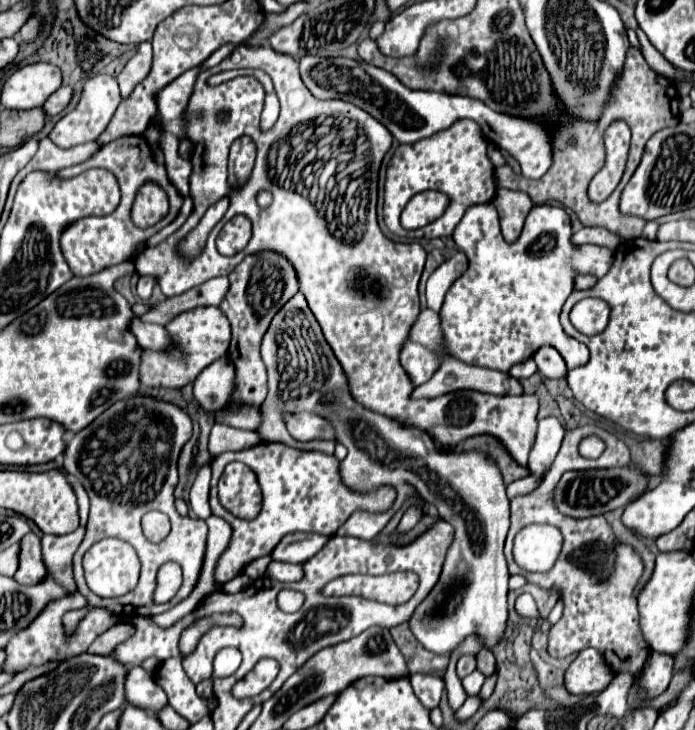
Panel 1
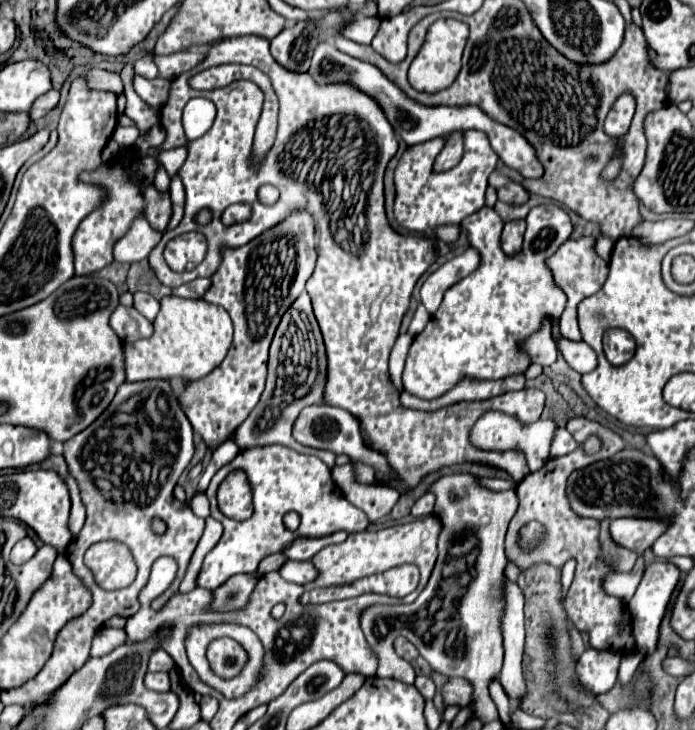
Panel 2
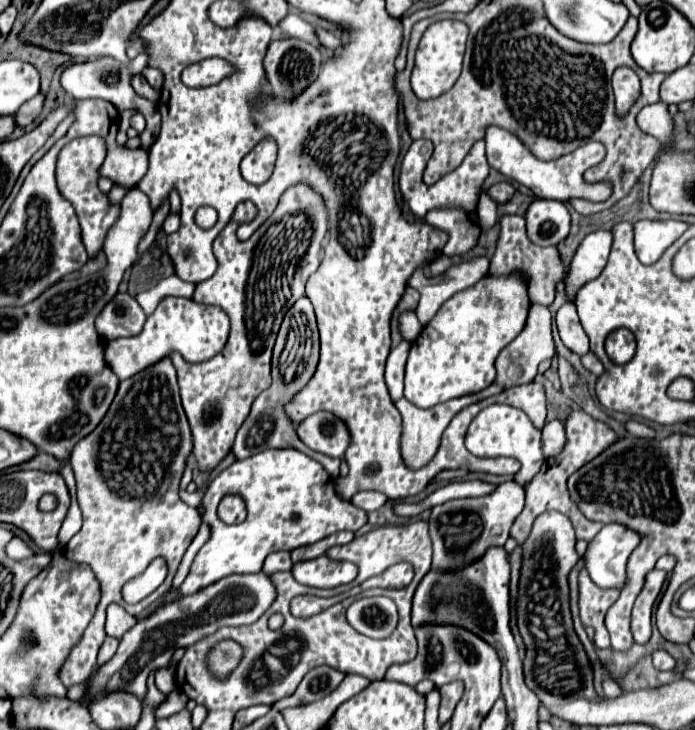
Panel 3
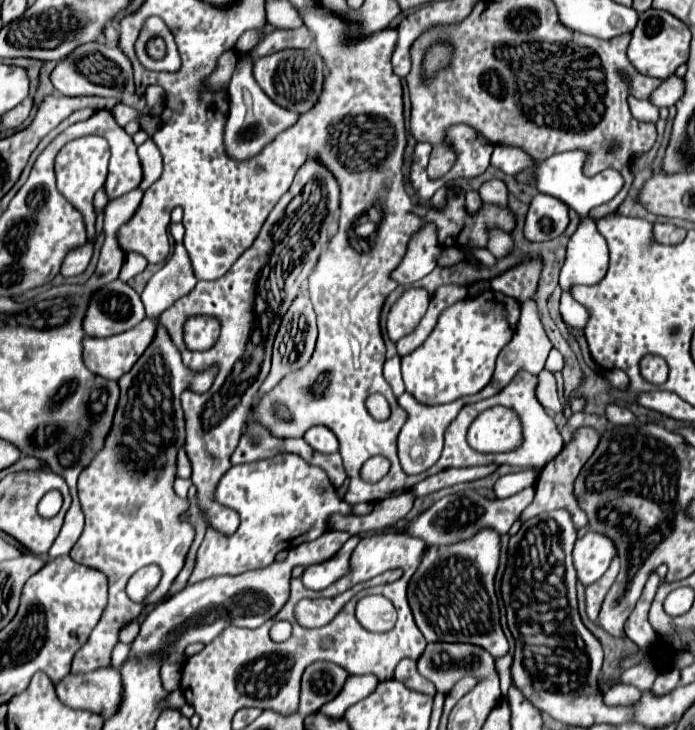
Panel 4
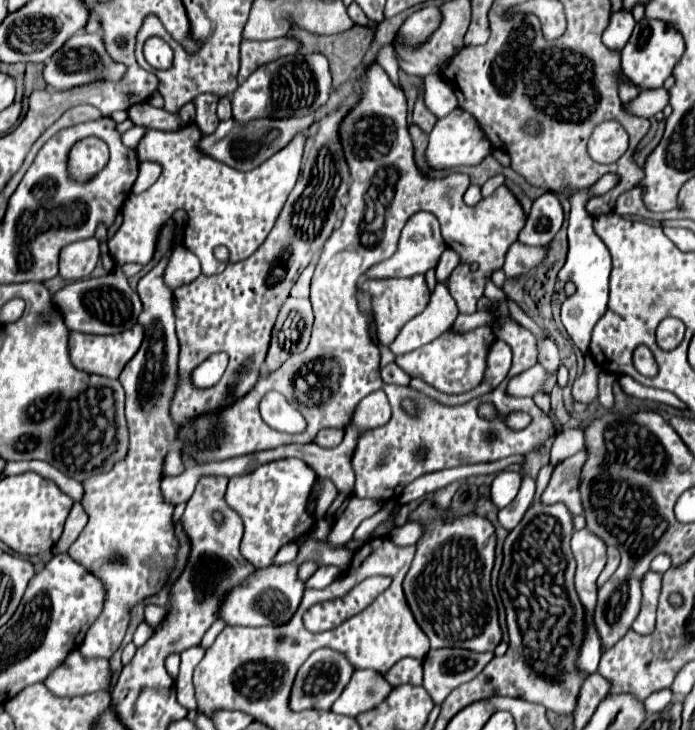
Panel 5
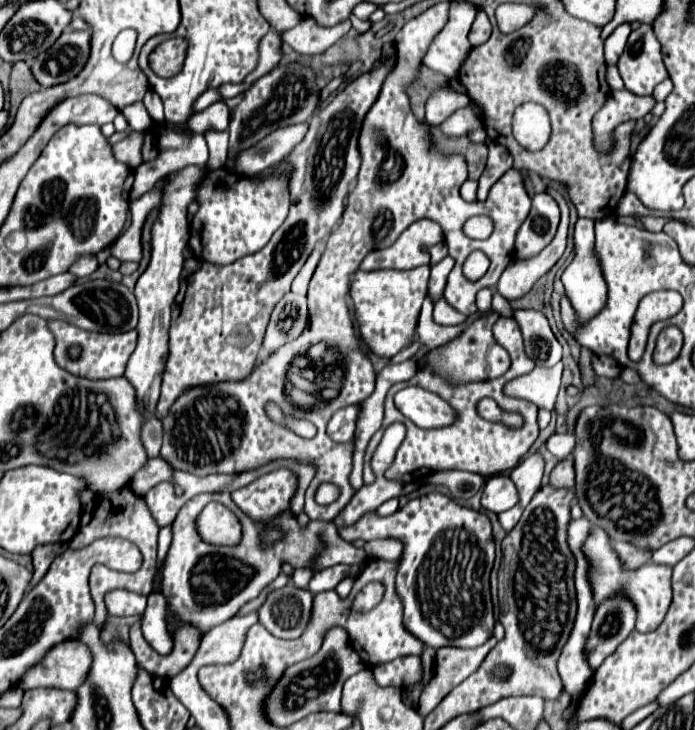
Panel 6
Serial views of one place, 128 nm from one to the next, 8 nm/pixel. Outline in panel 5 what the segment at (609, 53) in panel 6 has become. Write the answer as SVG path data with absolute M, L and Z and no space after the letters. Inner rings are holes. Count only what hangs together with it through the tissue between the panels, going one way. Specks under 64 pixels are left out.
M616 12L612 14L610 18L610 24L608 28L604 30L604 36L602 36L602 42L604 46L608 46L610 50L622 50L624 44L628 42L630 34L632 34L632 28L634 28L634 18L630 12Z

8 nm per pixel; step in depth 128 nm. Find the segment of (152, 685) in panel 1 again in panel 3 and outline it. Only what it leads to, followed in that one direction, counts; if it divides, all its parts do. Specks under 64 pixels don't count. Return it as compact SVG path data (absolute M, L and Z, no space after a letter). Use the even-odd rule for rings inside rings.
M174 668L156 670L156 688L164 694L170 694L176 688L176 670Z

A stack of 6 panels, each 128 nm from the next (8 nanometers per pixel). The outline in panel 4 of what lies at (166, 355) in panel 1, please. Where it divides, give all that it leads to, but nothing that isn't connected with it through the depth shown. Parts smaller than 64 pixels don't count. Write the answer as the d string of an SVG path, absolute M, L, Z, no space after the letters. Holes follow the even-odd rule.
M196 316L196 318L188 320L186 330L184 330L186 346L190 350L212 348L212 344L216 342L216 336L218 336L218 328L220 328L220 324L216 324L216 320L212 320L210 316ZM144 318L130 332L112 336L112 338L84 338L82 340L82 360L86 368L102 378L118 380L122 374L132 368L134 360L140 358L148 342L156 332L156 324L150 318Z

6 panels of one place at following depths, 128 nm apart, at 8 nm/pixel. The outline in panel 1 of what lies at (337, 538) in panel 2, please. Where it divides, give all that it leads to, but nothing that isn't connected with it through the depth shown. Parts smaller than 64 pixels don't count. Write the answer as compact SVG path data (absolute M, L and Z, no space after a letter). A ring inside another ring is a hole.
M292 532L279 542L273 550L271 558L275 561L302 564L306 560L310 560L316 552L320 552L328 540L330 540L330 536Z

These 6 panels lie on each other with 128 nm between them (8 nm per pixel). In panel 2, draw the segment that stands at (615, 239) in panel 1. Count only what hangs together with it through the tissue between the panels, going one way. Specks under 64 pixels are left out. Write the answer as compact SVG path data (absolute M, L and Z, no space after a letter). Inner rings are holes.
M580 238L580 240L566 240L548 260L546 260L546 266L552 270L552 276L554 276L554 284L558 288L564 290L564 294L568 296L568 302L566 302L566 308L560 316L560 334L566 338L566 340L572 340L572 342L580 342L582 340L582 334L580 334L580 328L578 328L578 318L576 318L576 308L578 304L586 298L586 296L592 296L596 290L602 288L608 273L608 263L602 260L597 254L594 254L594 242L596 238Z

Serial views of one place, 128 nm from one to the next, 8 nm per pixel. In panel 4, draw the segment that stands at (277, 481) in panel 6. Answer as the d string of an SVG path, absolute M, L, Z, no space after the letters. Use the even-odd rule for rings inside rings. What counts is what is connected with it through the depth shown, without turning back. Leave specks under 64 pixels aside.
M278 454L252 464L232 466L216 488L216 500L238 512L240 528L232 536L220 536L220 532L214 530L206 532L188 584L220 574L242 574L246 570L266 568L278 552L300 542L316 540L328 528L326 520L330 514L350 514L350 504L336 496L326 472L310 466L296 454Z

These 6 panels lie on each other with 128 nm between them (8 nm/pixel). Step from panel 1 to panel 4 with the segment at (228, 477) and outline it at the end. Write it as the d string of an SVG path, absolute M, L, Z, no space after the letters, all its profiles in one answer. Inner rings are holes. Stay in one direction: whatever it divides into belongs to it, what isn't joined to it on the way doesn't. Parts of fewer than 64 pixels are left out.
M308 158L298 170L290 190L270 212L252 248L248 248L248 252L236 260L230 272L218 280L200 280L192 292L176 300L160 316L160 322L168 328L168 334L180 348L182 360L188 368L200 370L214 362L220 364L216 382L206 394L182 394L182 410L186 420L184 450L192 464L192 482L198 490L198 508L204 510L204 520L208 526L226 536L238 530L240 518L234 510L214 502L214 486L232 466L230 456L242 436L248 406L252 406L260 384L270 372L272 344L280 320L316 266L324 244L328 244L324 222L330 216L330 208L338 210L338 206L340 186L336 176L318 158ZM190 316L218 318L220 336L210 350L194 352L186 348L182 328Z

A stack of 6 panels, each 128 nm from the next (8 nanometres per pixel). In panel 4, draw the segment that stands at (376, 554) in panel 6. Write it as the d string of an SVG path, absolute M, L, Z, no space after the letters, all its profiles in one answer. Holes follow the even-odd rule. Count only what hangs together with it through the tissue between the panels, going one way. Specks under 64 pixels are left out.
M534 486L524 488L522 492L506 498L506 500L488 500L488 498L480 496L476 490L462 490L456 494L448 494L442 500L438 500L436 504L432 504L405 532L418 536L428 546L464 540L468 536L474 536L480 528L486 528L486 526L494 528L498 534L506 534L510 530L510 526L516 522L516 518L522 514L522 510L532 502L532 498L534 498Z

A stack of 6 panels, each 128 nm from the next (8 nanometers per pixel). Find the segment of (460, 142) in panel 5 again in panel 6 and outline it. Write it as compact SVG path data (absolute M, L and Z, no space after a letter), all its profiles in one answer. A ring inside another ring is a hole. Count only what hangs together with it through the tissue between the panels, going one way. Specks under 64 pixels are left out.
M466 106L466 108L460 108L456 110L452 116L448 116L438 128L446 134L446 136L466 136L468 130L474 130L482 126L482 122L472 114L472 110Z

